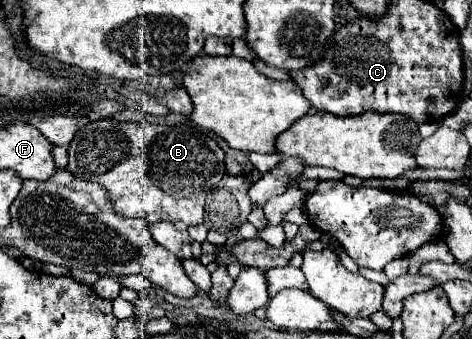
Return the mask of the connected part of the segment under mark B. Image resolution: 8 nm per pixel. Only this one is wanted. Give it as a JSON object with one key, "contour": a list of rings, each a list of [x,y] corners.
{"contour":[[[100,119],[92,121],[78,131],[74,141],[68,147],[68,167],[70,173],[84,181],[100,183],[112,201],[114,213],[122,217],[140,217],[148,223],[170,221],[176,229],[184,231],[190,225],[200,225],[204,213],[204,199],[208,191],[224,177],[224,151],[218,147],[218,141],[204,131],[198,131],[190,123],[182,125],[152,125],[138,121],[116,121]]]}

